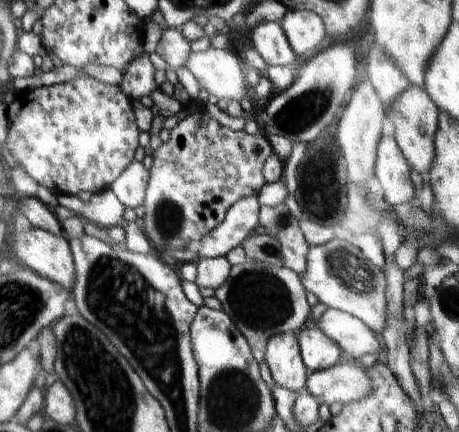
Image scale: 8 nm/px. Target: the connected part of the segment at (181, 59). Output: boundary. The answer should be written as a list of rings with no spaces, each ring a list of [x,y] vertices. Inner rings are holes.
[[[160,24],[162,34],[156,44],[155,51],[166,61],[168,68],[175,70],[186,67],[186,59],[190,45],[186,37],[177,28]]]

